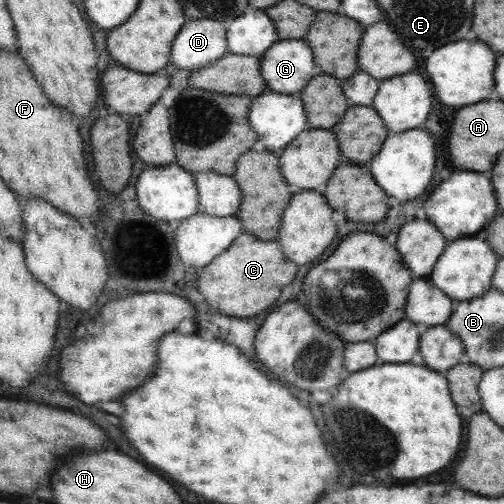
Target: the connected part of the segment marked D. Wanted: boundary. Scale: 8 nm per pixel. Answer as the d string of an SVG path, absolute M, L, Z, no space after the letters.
M189 20L179 28L170 46L170 60L181 70L195 70L226 53L226 31L218 20Z

